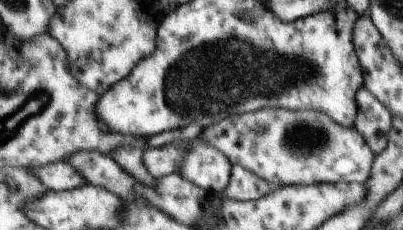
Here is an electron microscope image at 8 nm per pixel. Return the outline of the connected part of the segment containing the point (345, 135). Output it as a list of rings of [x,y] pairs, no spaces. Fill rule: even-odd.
[[[261,108],[243,112],[215,125],[202,128],[200,139],[206,146],[220,151],[231,165],[237,164],[269,182],[273,187],[309,185],[318,183],[357,182],[362,184],[368,177],[374,154],[367,147],[357,130],[335,123],[328,115],[315,110],[288,110],[283,108]]]

